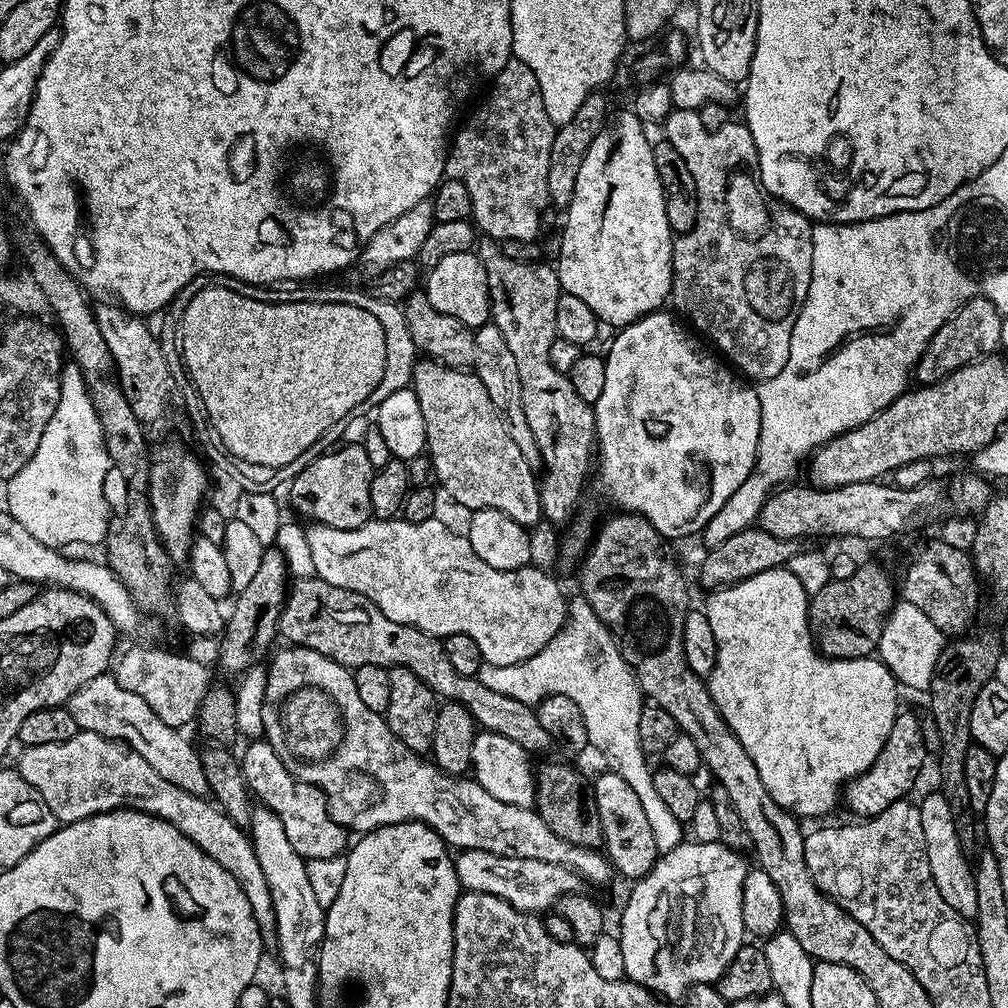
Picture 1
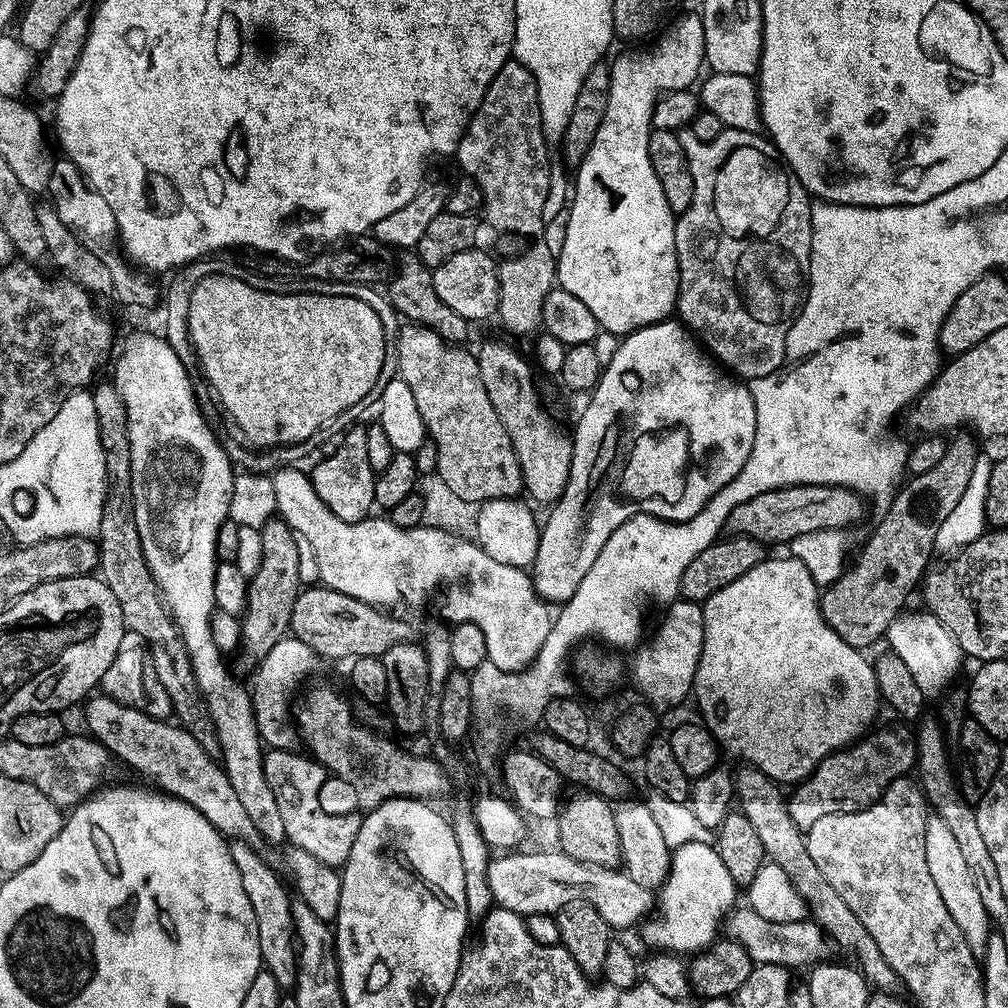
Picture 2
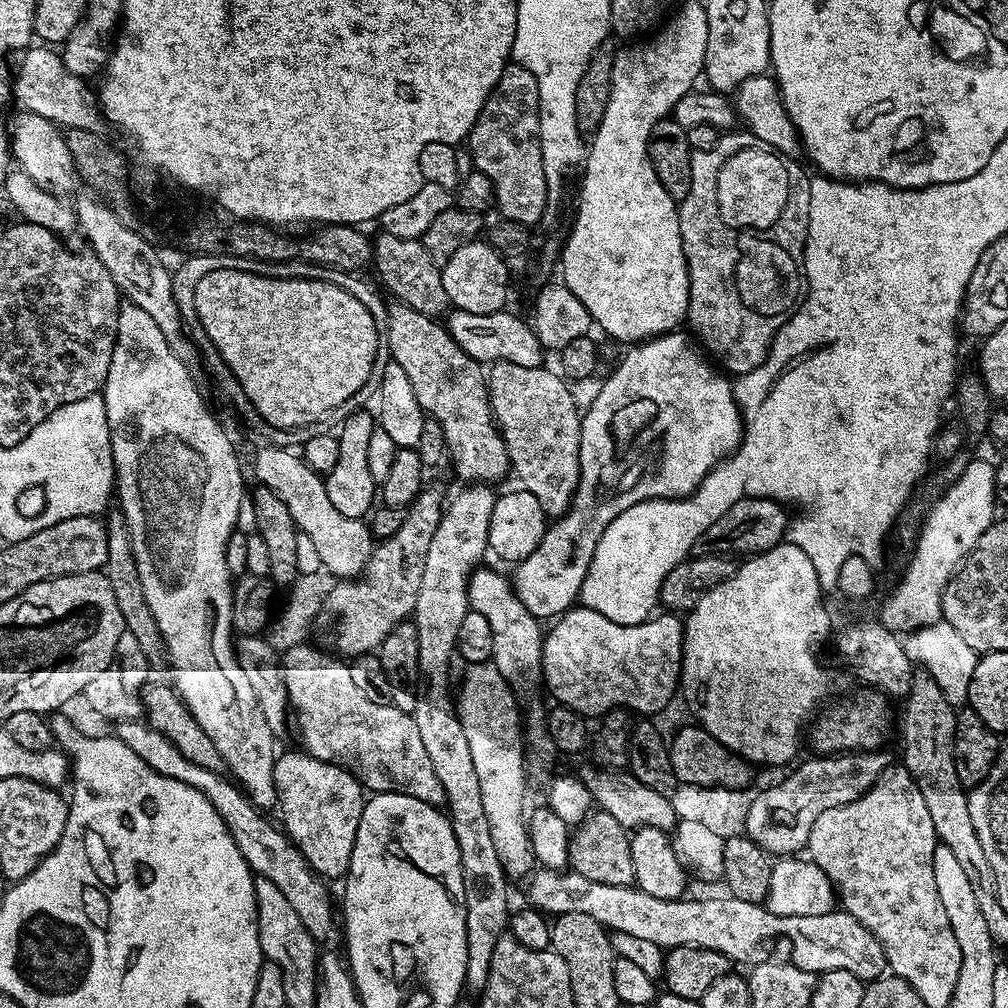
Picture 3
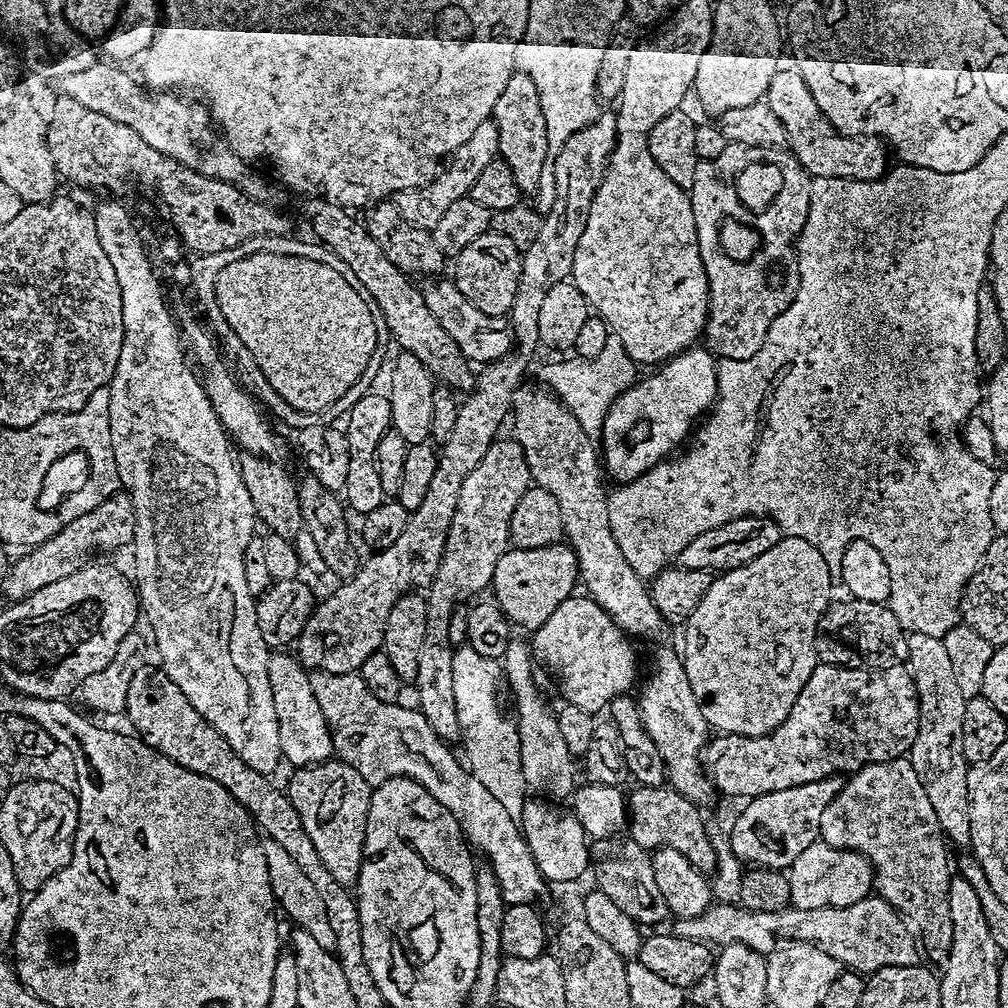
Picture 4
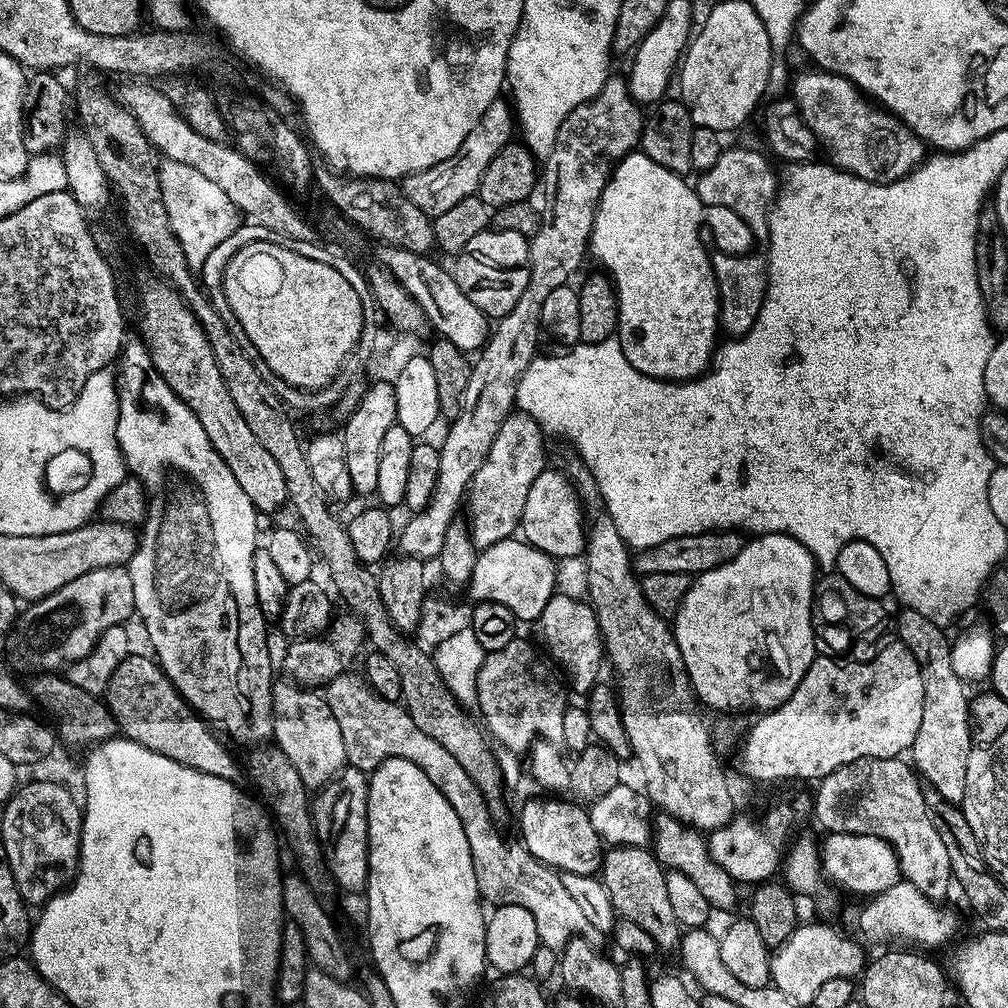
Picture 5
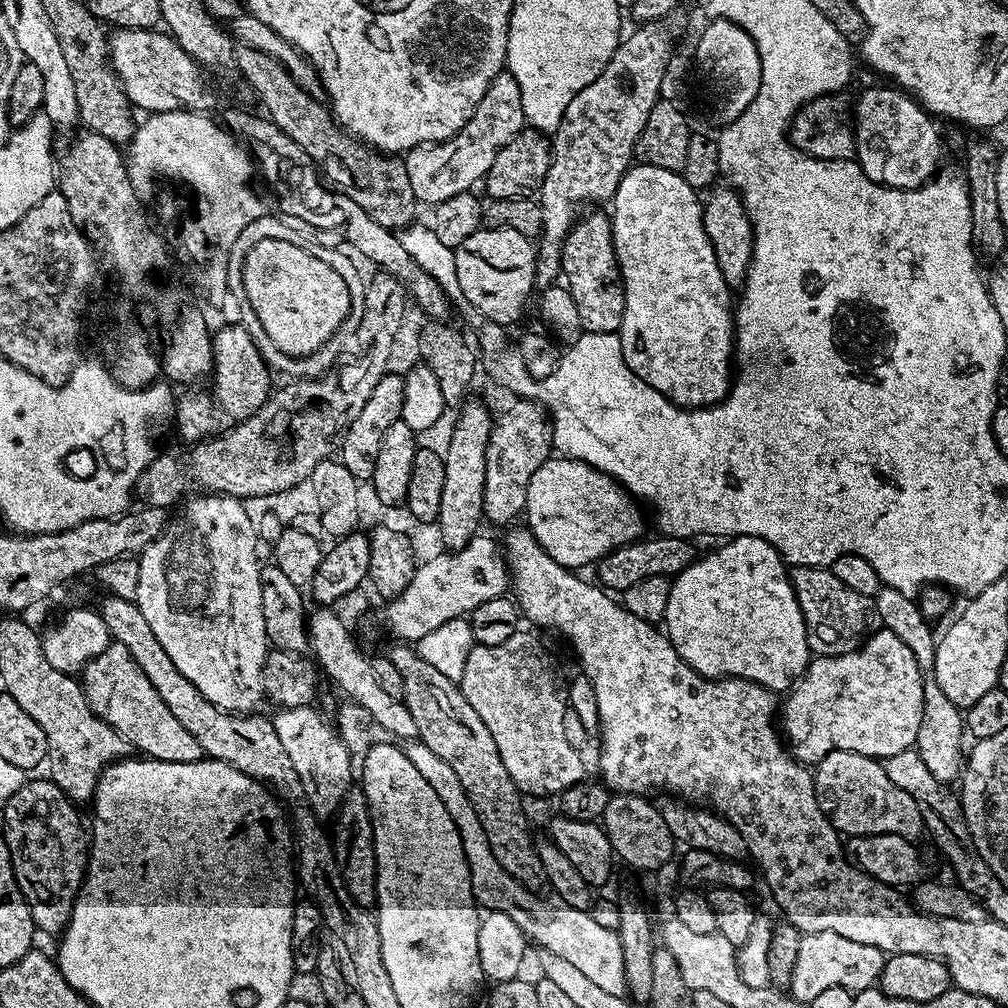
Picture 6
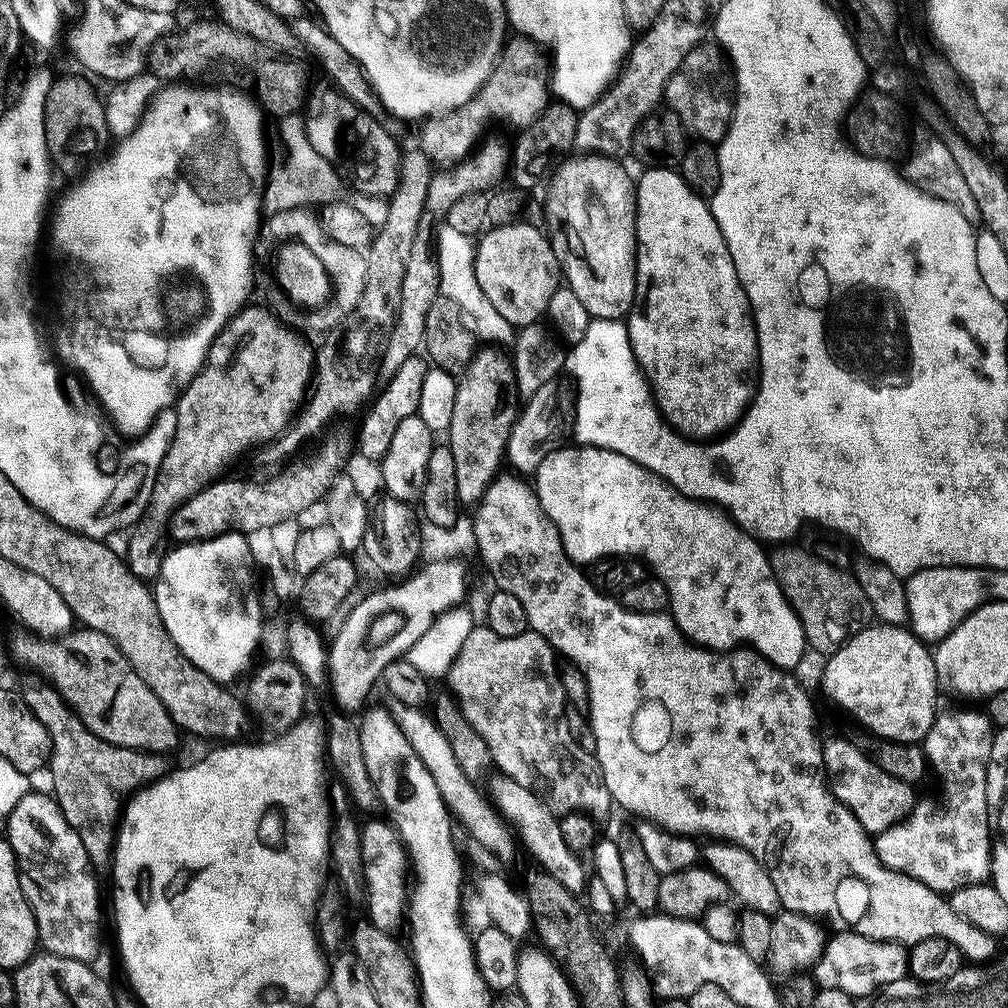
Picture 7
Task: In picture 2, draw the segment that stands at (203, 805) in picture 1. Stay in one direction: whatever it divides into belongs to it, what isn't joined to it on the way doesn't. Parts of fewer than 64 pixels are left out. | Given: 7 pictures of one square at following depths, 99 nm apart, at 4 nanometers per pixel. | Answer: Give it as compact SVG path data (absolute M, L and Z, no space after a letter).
M236 842L231 845L232 861L242 880L242 890L250 898L250 906L254 910L254 918L258 926L258 942L263 967L272 973L281 989L293 987L296 975L296 954L294 949L294 933L292 930L292 907L283 884L267 862L252 849L248 842Z

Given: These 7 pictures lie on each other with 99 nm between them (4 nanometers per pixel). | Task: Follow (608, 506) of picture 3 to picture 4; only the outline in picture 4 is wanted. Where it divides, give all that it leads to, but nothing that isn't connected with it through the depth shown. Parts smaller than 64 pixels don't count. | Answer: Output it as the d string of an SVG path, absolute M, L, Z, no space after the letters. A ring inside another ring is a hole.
M693 346L687 348L684 352L670 357L659 365L653 371L656 372L653 376L648 376L645 380L644 377L637 379L636 383L631 384L614 401L606 414L604 426L598 433L599 439L604 439L604 448L602 444L602 468L607 475L609 472L613 476L613 481L627 482L638 479L643 472L648 472L661 460L669 459L689 439L694 425L716 403L717 363L717 357L707 347ZM559 542L540 549L509 547L498 558L490 585L495 603L517 629L535 630L546 622L558 605L573 595L578 588L576 552L567 543Z

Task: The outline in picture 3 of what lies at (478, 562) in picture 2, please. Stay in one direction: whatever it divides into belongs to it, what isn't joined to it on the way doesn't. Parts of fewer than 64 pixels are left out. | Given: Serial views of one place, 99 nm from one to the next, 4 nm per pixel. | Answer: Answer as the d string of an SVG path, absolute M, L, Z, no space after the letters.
M486 566L476 568L468 580L468 602L471 611L482 614L482 618L490 622L490 630L494 634L491 663L495 664L512 691L521 694L532 692L536 687L540 688L545 633L540 630L541 621L534 614L530 614L530 610L526 610L526 606L522 606L522 602L516 597L511 579Z

